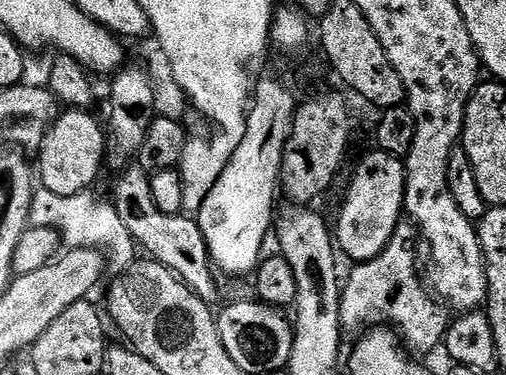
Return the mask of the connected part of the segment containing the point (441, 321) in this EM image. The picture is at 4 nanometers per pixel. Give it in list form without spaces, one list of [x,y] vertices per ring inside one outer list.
[[[395,232],[388,246],[375,260],[363,260],[353,265],[350,277],[347,280],[345,277],[341,285],[340,322],[343,333],[354,338],[367,331],[371,323],[369,320],[375,312],[376,315],[391,320],[386,322],[393,325],[403,345],[415,357],[426,358],[422,356],[436,351],[437,348],[439,351],[440,345],[446,339],[446,332],[450,329],[451,317],[446,316],[447,309],[433,295],[430,297],[425,286],[418,281],[418,272],[414,269],[414,252],[406,248],[404,232]]]

